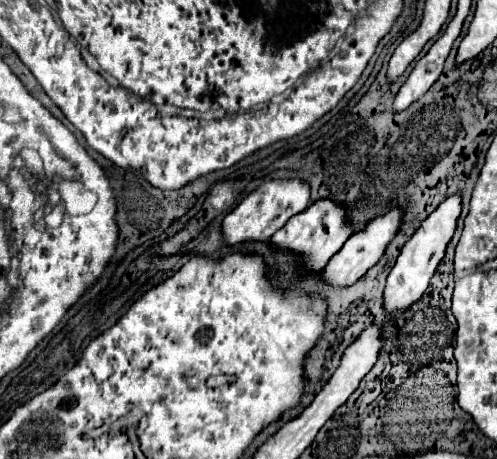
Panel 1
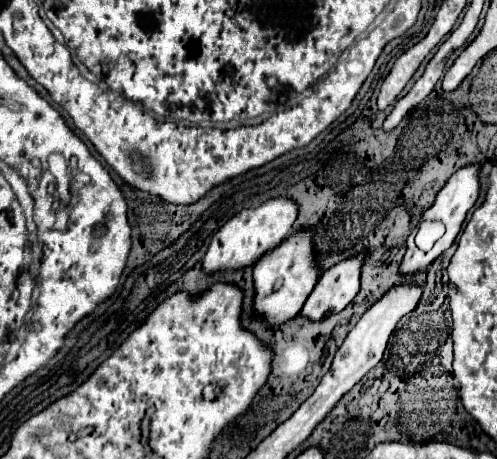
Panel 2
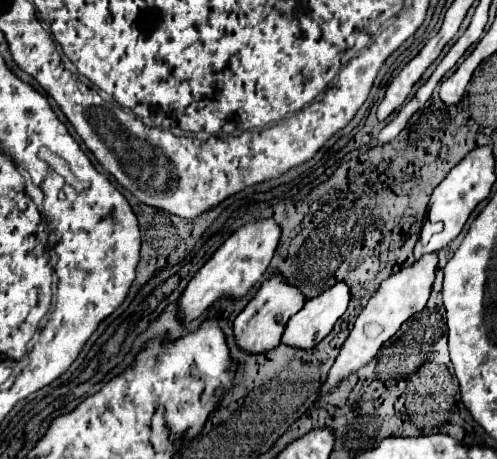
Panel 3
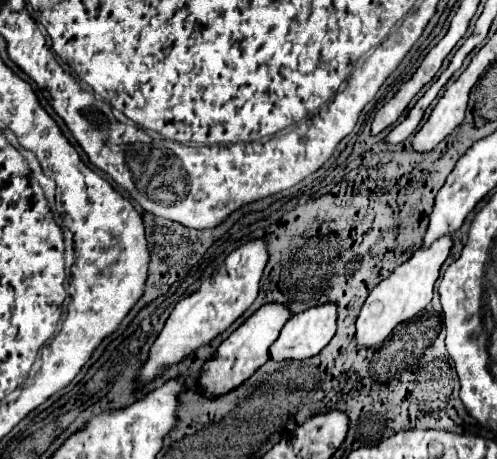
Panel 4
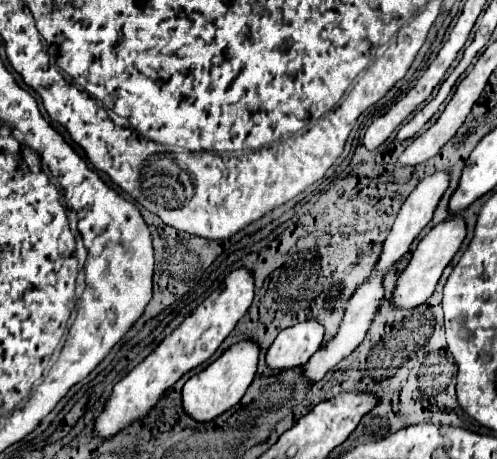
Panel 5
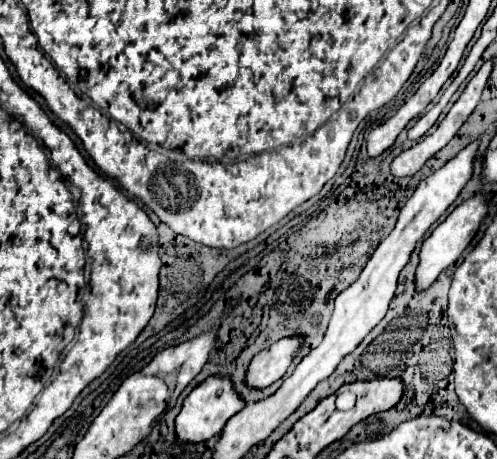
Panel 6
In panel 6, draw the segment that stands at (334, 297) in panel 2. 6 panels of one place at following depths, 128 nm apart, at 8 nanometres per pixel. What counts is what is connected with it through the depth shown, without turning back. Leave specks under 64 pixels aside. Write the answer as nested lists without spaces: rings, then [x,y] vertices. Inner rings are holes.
[[[294,336],[294,338],[282,338],[274,342],[270,348],[258,352],[246,370],[244,378],[246,386],[262,390],[280,380],[286,374],[298,348],[300,348],[300,338]]]

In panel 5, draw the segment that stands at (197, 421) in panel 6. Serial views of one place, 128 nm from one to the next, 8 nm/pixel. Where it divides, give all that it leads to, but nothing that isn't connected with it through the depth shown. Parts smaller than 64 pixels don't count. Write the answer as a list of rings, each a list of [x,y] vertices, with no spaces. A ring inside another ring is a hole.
[[[242,340],[242,342],[234,344],[216,362],[206,366],[202,372],[192,376],[184,384],[184,388],[182,388],[184,412],[188,416],[192,416],[192,420],[212,422],[216,416],[230,410],[232,406],[236,406],[242,400],[242,396],[246,394],[250,382],[254,380],[256,364],[258,364],[258,346],[254,342]]]

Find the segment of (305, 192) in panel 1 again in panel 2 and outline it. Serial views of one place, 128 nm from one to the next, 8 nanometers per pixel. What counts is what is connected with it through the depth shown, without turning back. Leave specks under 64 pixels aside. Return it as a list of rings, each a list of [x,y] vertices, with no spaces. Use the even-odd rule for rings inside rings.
[[[272,198],[258,208],[238,212],[214,234],[210,248],[202,260],[202,272],[216,274],[220,270],[242,270],[254,266],[260,260],[260,256],[268,254],[272,248],[276,248],[276,244],[280,244],[288,236],[296,216],[296,204],[286,198]]]

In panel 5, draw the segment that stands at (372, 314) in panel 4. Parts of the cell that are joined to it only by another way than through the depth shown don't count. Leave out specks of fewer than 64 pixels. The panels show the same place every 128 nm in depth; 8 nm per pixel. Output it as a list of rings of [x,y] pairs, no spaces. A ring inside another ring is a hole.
[[[462,216],[448,218],[448,220],[440,222],[438,226],[434,226],[420,240],[418,248],[412,254],[412,260],[410,260],[408,268],[398,276],[398,284],[396,284],[396,290],[394,290],[394,306],[404,308],[404,310],[412,310],[412,308],[420,306],[422,302],[426,302],[432,296],[444,268],[450,264],[454,254],[460,250],[464,238],[466,238],[466,220]]]

